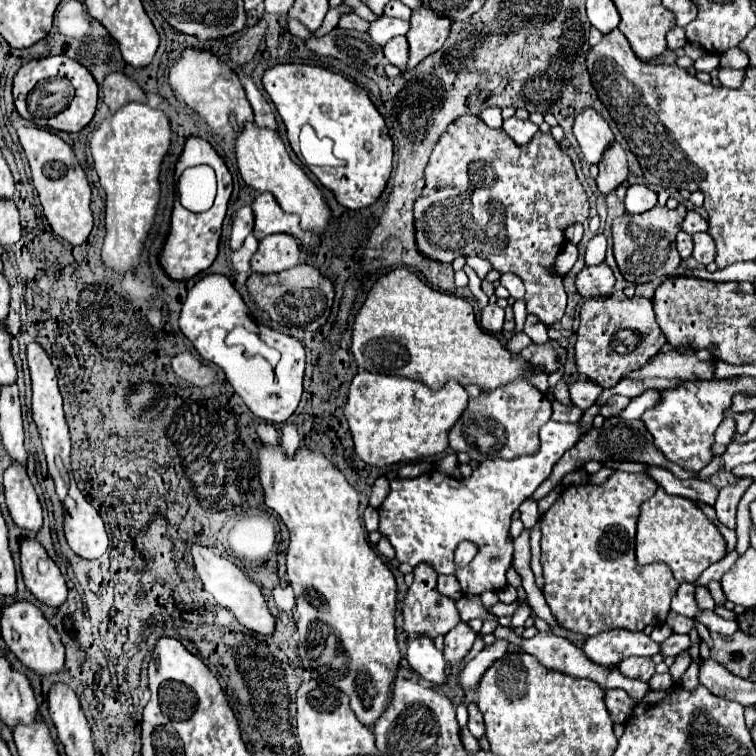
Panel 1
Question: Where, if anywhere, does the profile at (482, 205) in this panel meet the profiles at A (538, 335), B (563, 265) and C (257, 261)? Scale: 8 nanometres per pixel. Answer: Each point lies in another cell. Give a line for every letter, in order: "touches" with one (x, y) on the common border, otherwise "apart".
A: touches (538, 318)
B: touches (554, 262)
C: apart

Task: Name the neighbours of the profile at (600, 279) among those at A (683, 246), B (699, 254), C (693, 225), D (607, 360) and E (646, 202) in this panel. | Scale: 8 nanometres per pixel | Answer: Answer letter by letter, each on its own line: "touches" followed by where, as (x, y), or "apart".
A: apart
B: apart
C: apart
D: touches (598, 297)
E: apart

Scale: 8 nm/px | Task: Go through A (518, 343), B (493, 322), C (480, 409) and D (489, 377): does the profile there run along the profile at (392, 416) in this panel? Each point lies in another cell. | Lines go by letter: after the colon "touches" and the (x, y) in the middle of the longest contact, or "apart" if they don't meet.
A: apart
B: apart
C: touches (456, 421)
D: touches (414, 379)

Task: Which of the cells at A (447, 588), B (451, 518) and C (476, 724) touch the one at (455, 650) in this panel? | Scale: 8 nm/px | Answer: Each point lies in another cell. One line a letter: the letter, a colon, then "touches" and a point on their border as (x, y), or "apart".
A: apart
B: apart
C: apart

